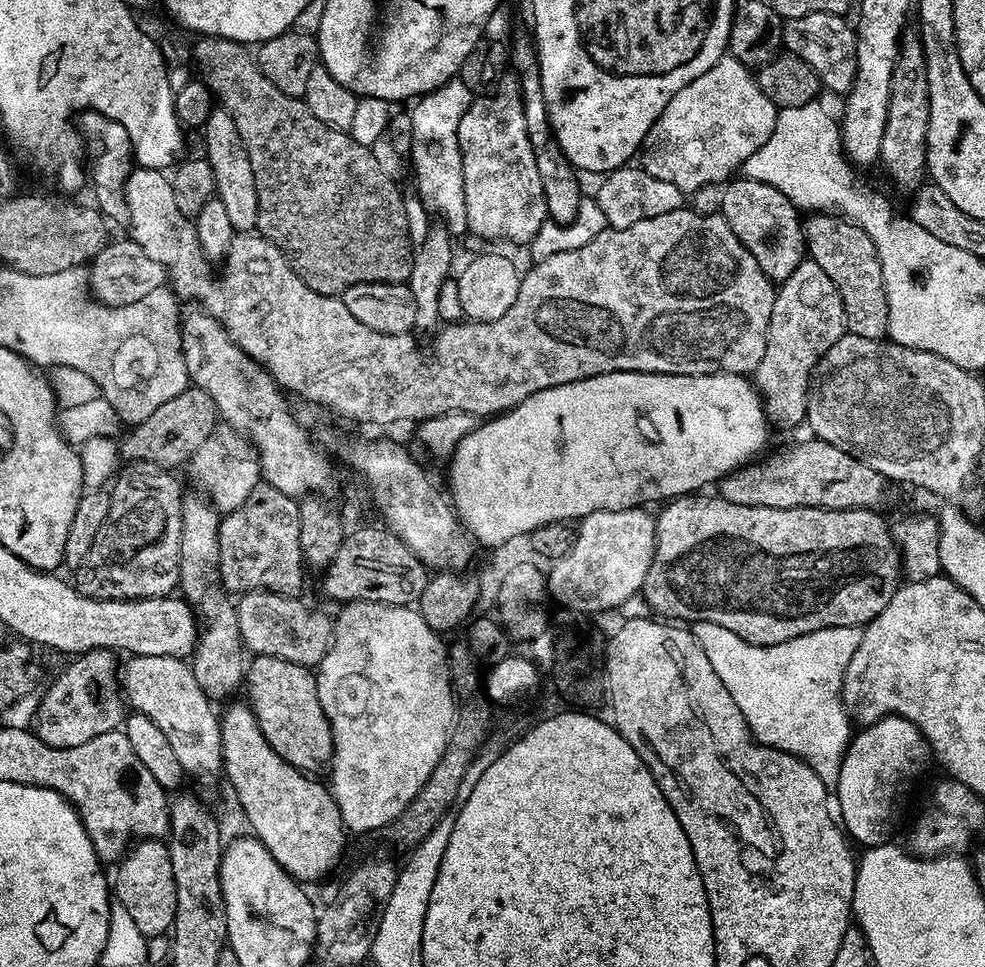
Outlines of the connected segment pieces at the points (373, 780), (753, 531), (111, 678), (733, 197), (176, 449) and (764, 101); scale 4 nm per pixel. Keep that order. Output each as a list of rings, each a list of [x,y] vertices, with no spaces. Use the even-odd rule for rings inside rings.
[[[350,600],[343,605],[344,608],[337,616],[334,616],[334,627],[332,630],[332,644],[322,662],[315,669],[316,685],[318,686],[318,702],[322,702],[322,710],[330,722],[332,731],[332,784],[330,791],[338,810],[342,814],[342,822],[349,833],[372,832],[375,828],[387,829],[392,821],[399,818],[403,811],[414,802],[415,796],[422,786],[425,786],[427,778],[434,771],[446,750],[447,740],[452,733],[452,726],[457,717],[456,696],[453,695],[452,680],[449,676],[448,648],[440,640],[441,633],[435,632],[426,624],[426,620],[415,607],[403,604],[375,604],[369,600]]]
[[[689,494],[686,496],[677,496],[674,500],[669,500],[663,505],[664,508],[658,512],[656,516],[656,549],[654,550],[654,558],[650,562],[650,570],[646,574],[646,582],[642,589],[642,595],[645,605],[649,609],[652,608],[657,617],[667,618],[672,622],[714,622],[714,626],[722,626],[726,630],[738,634],[738,638],[742,638],[751,644],[758,646],[774,646],[778,642],[790,642],[790,638],[798,638],[802,634],[810,634],[814,630],[822,630],[823,628],[833,628],[834,626],[850,626],[851,628],[860,628],[869,624],[874,618],[878,618],[878,614],[882,614],[882,610],[886,610],[886,605],[890,602],[890,598],[894,598],[894,594],[900,589],[902,583],[902,569],[900,566],[900,549],[896,546],[896,539],[892,537],[892,530],[889,521],[884,521],[879,511],[871,508],[851,508],[850,510],[822,510],[821,508],[787,508],[786,510],[778,510],[770,506],[734,506],[734,502],[726,502],[718,494],[712,496],[704,496],[708,494]]]
[[[90,658],[84,664],[72,664],[39,697],[34,721],[35,736],[52,747],[79,746],[98,734],[105,734],[123,725],[126,701],[122,680],[115,671],[101,670]]]
[[[736,178],[725,183],[722,191],[724,197],[720,200],[719,211],[730,230],[734,230],[738,242],[754,254],[758,266],[773,282],[790,278],[806,258],[801,213],[788,201],[786,194],[774,190],[774,186],[766,182]]]
[[[189,386],[178,394],[178,398],[170,398],[150,414],[141,424],[135,425],[125,440],[119,441],[119,455],[128,462],[135,462],[140,466],[166,468],[176,470],[176,467],[187,465],[192,455],[210,438],[210,434],[218,423],[214,398],[206,394],[206,390]]]
[[[726,54],[706,74],[694,78],[690,86],[682,86],[670,98],[666,110],[646,134],[638,153],[639,163],[646,174],[662,178],[662,182],[674,182],[686,194],[707,184],[723,185],[774,134],[777,111],[776,104],[757,86],[753,69]]]

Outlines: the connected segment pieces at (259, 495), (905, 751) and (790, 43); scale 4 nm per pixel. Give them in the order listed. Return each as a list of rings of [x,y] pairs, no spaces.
[[[262,482],[254,486],[254,490],[250,490],[250,498],[246,498],[242,506],[238,506],[221,519],[218,534],[219,581],[224,585],[225,592],[243,594],[262,591],[276,592],[280,596],[301,595],[300,587],[304,584],[306,565],[299,545],[299,503],[288,496],[291,495],[275,483]]]
[[[883,716],[876,724],[861,727],[848,745],[840,777],[834,786],[835,799],[836,796],[840,799],[838,820],[843,831],[863,846],[885,843],[888,828],[884,823],[891,818],[900,791],[923,774],[928,760],[930,764],[927,738],[906,718]]]
[[[810,14],[806,18],[784,21],[783,47],[794,53],[818,74],[821,85],[832,92],[847,94],[856,77],[856,29],[845,17]]]

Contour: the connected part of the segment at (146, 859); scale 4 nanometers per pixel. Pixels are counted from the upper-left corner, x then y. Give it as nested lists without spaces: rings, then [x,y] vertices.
[[[160,838],[137,839],[124,853],[116,869],[118,870],[116,872],[116,880],[114,876],[115,899],[126,908],[127,913],[130,914],[135,925],[138,926],[138,930],[147,938],[165,935],[173,927],[175,907],[178,903],[177,895],[175,894],[173,867],[171,866],[167,843]]]

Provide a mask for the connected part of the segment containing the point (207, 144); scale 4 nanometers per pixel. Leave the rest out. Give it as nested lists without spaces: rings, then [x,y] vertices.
[[[224,106],[213,107],[210,118],[206,118],[204,123],[202,135],[205,152],[203,155],[216,183],[214,192],[222,206],[226,206],[230,226],[237,233],[251,233],[258,222],[258,190],[254,190],[254,170],[250,166],[246,146],[242,146],[242,138],[238,138],[238,126],[234,126],[231,111]]]

